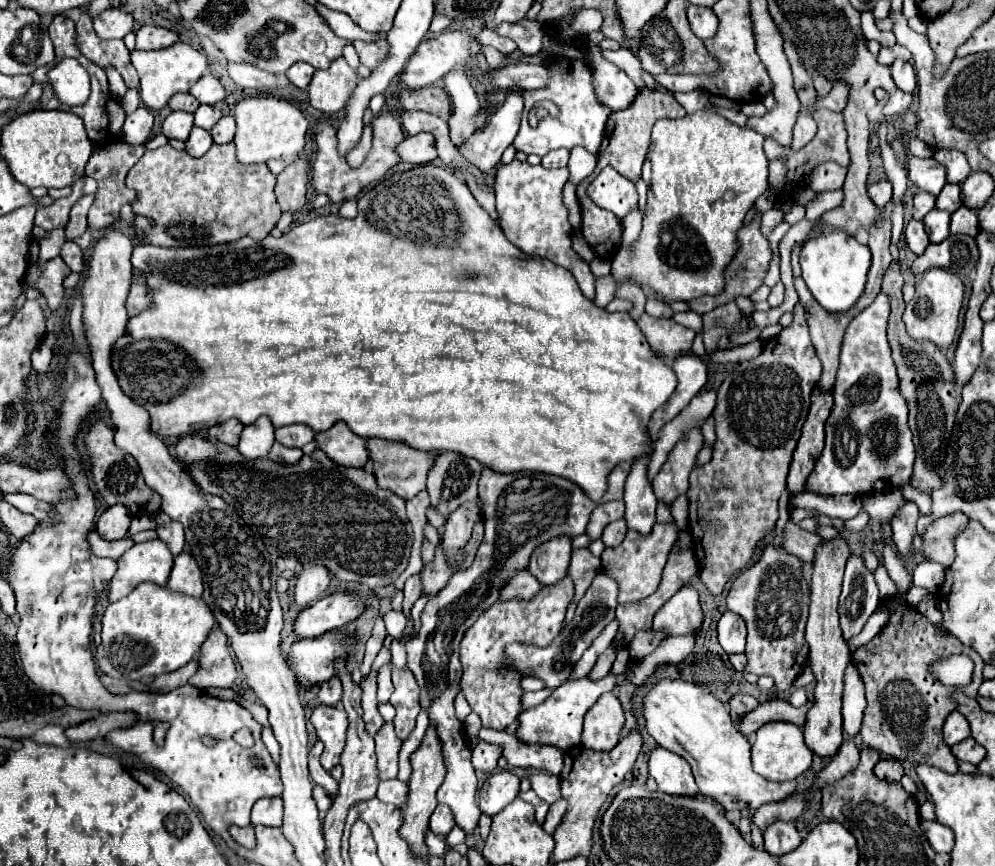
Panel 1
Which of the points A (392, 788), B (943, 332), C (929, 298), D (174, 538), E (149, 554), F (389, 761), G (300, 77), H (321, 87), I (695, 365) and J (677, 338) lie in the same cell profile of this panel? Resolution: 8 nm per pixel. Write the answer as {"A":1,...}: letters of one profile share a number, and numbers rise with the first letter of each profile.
{"A":1,"B":2,"C":2,"D":3,"E":4,"F":5,"G":6,"H":7,"I":8,"J":9}

